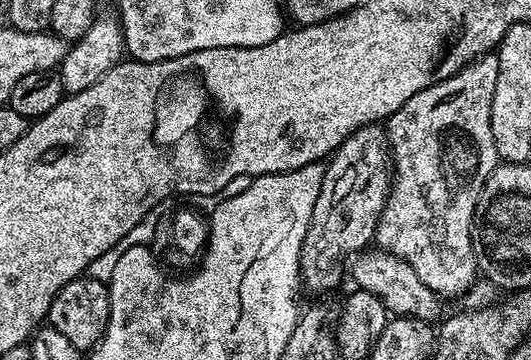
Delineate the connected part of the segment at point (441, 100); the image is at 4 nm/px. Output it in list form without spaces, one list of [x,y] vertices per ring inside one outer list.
[[[491,52],[482,55],[481,58],[470,62],[463,70],[455,72],[451,78],[436,83],[435,86],[424,88],[424,92],[416,92],[412,100],[408,100],[395,112],[385,123],[384,129],[386,137],[390,139],[390,153],[392,155],[392,181],[390,183],[390,195],[382,209],[382,215],[378,221],[378,227],[374,233],[374,242],[377,249],[387,250],[390,254],[395,254],[398,258],[403,258],[405,262],[432,288],[435,294],[445,296],[445,294],[462,294],[474,282],[474,274],[479,273],[478,262],[474,259],[474,246],[470,242],[470,232],[474,229],[474,213],[476,204],[480,200],[480,192],[484,192],[484,184],[488,176],[500,164],[496,144],[492,140],[492,92],[496,92],[496,80],[498,79],[498,55]]]

